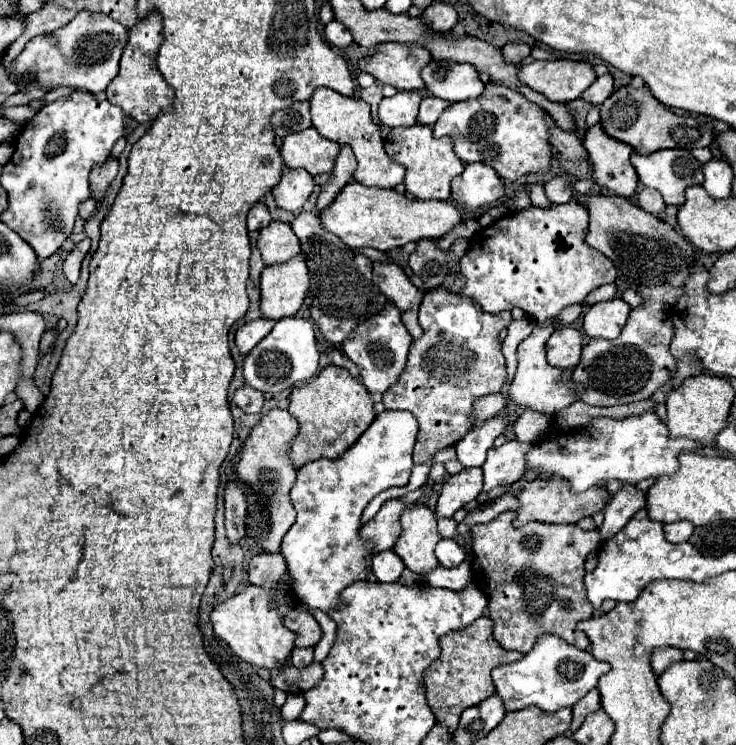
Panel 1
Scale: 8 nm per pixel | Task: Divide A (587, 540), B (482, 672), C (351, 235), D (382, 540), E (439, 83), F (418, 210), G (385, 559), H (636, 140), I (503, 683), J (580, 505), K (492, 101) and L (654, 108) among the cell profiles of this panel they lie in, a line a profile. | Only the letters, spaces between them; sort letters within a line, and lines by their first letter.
A
B
C F
D
E
G
H L
I
J
K

